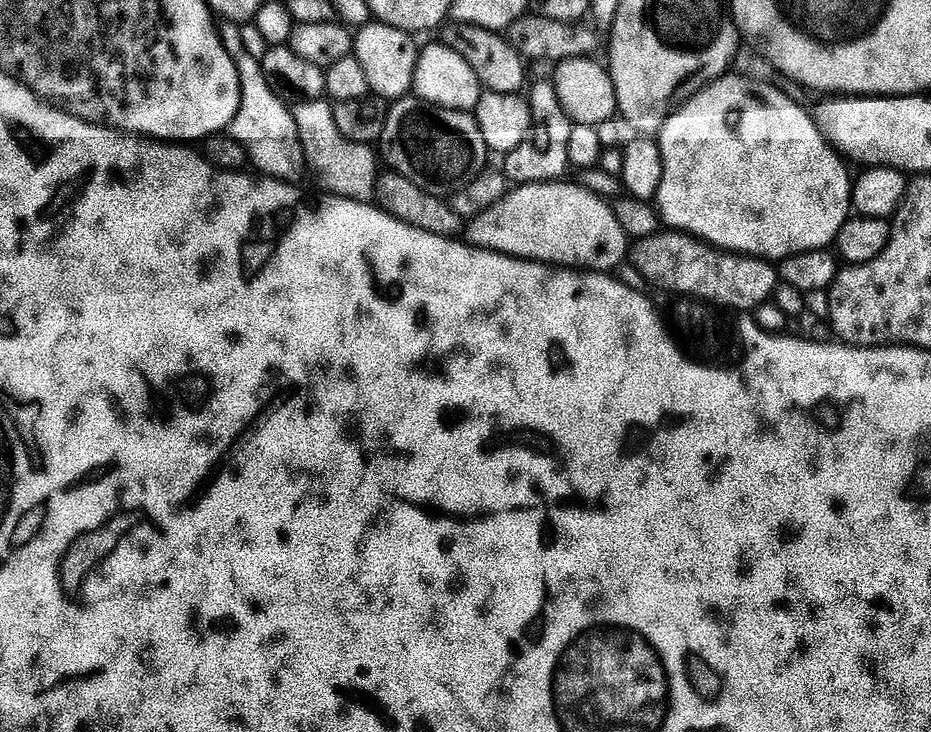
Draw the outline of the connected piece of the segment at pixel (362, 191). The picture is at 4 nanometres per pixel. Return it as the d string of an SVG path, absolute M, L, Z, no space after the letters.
M327 99L295 105L292 117L298 126L308 171L313 177L316 175L317 182L328 191L325 193L347 200L372 202L377 199L382 177L381 161L369 145L342 138L342 130L338 130L338 122L334 122L334 107Z

